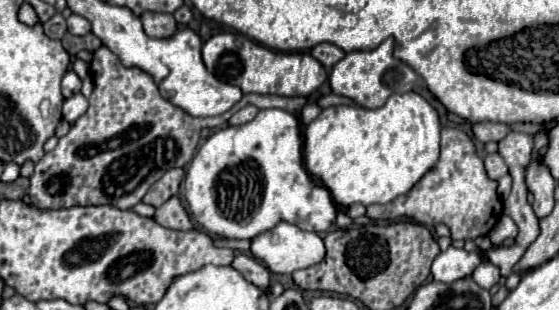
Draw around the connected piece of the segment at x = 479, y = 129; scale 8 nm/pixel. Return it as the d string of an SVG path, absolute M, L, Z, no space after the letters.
M482 122L482 124L472 124L472 132L474 138L480 142L498 142L508 134L508 126L506 124L496 124L496 122Z

